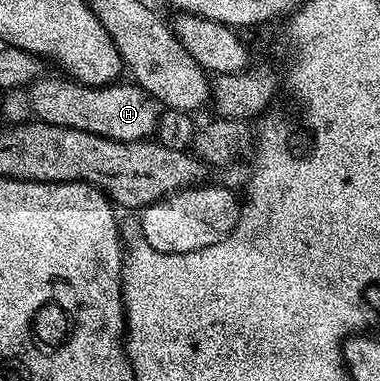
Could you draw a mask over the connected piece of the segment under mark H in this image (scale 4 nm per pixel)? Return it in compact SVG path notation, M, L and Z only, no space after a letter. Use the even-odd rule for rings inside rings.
M41 76L27 87L28 106L41 122L62 128L74 128L90 132L94 136L106 136L119 142L142 142L156 133L156 121L161 111L155 98L135 84L120 86L84 86L67 76L48 78Z

